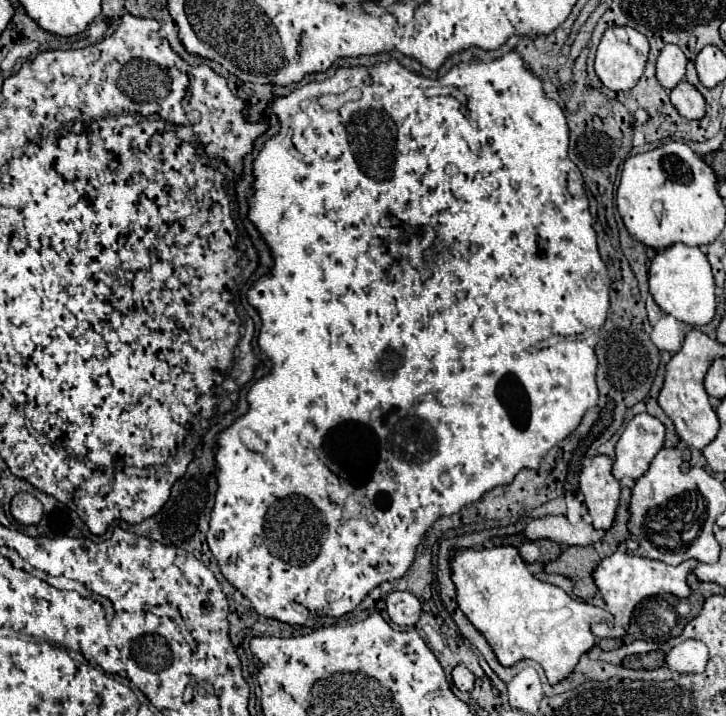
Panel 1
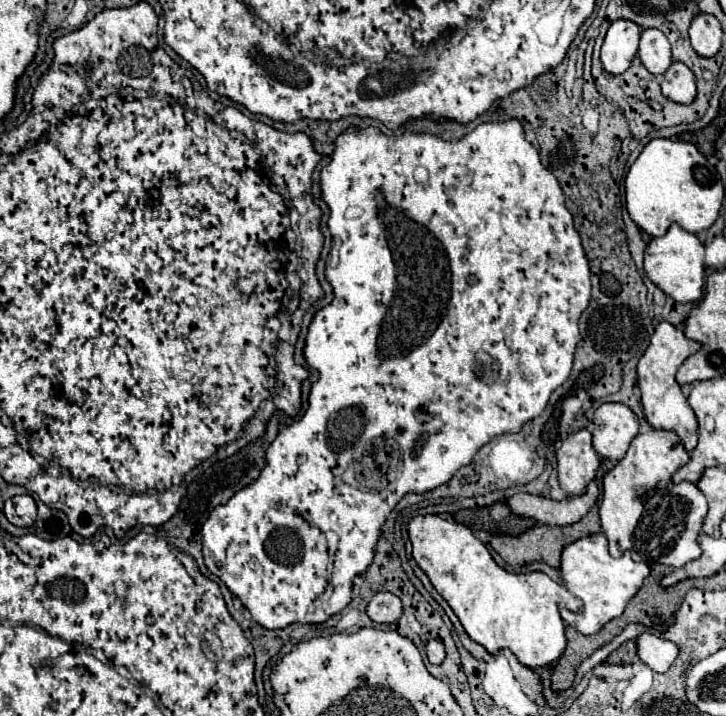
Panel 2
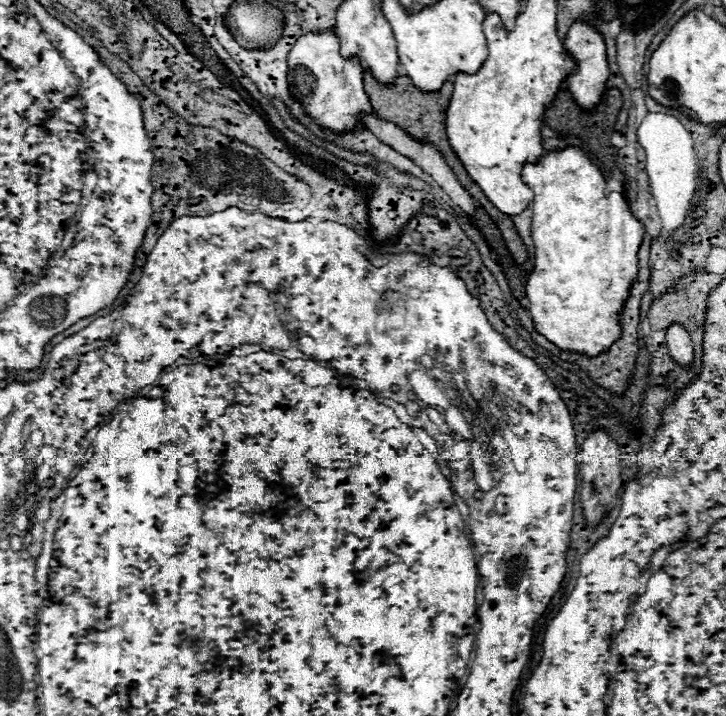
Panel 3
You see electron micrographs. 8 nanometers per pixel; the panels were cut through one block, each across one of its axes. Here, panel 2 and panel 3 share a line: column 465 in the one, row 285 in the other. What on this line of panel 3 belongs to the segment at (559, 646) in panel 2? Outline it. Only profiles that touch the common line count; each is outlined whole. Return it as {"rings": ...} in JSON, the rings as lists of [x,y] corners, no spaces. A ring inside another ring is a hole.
{"rings":[[[566,146],[560,150],[546,150],[536,164],[522,166],[522,180],[532,188],[532,240],[534,240],[534,268],[526,280],[528,312],[534,328],[546,340],[562,350],[586,352],[596,356],[610,348],[620,336],[618,314],[628,296],[630,284],[638,272],[638,246],[642,242],[642,224],[634,218],[626,198],[608,188],[606,178],[594,162],[578,148]]]}

